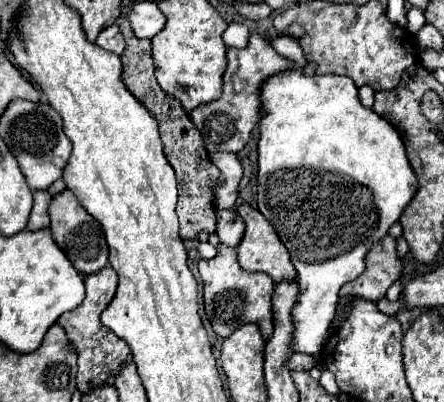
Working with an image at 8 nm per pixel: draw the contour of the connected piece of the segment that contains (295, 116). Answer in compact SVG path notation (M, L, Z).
M278 36L272 46L294 62L292 72L280 72L262 86L262 120L258 142L258 210L276 228L298 270L300 296L292 310L294 350L320 354L328 328L336 316L340 288L356 280L366 268L366 254L378 244L390 226L400 220L404 208L418 192L418 178L406 158L398 130L362 106L356 84L346 76L304 76L304 50L296 38Z

